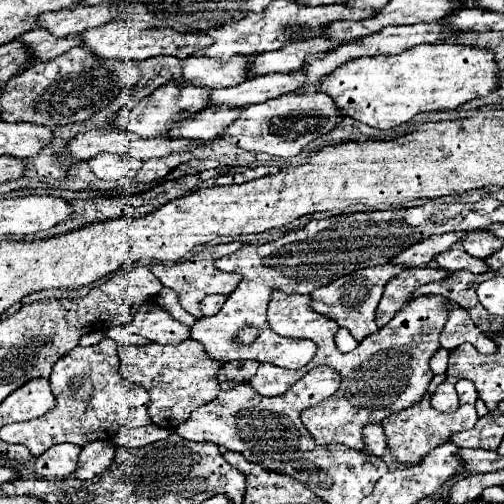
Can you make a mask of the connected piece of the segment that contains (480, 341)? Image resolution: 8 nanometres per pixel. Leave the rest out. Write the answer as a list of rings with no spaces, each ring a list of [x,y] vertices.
[[[452,305],[448,307],[448,323],[442,331],[442,347],[452,351],[462,343],[472,343],[480,353],[494,353],[496,345],[494,341],[490,341],[468,317],[468,311]]]

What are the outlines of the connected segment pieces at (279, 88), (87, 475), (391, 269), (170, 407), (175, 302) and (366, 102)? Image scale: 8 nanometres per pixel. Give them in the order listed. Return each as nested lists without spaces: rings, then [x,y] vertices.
[[[268,73],[260,77],[252,77],[236,87],[228,89],[212,89],[210,103],[220,105],[226,103],[230,107],[246,107],[254,103],[264,103],[274,97],[282,97],[286,93],[298,93],[304,85],[304,73]]]
[[[94,441],[82,447],[74,475],[78,479],[92,479],[100,475],[114,459],[114,445],[110,441]]]
[[[386,263],[380,267],[370,267],[370,269],[360,269],[354,271],[350,275],[344,275],[336,281],[332,281],[326,287],[320,287],[312,293],[312,309],[316,309],[322,315],[328,315],[330,319],[334,319],[340,327],[346,327],[352,337],[360,343],[364,337],[372,335],[378,331],[378,325],[374,321],[374,313],[378,307],[378,301],[382,297],[382,291],[386,287],[386,283],[396,277],[396,273],[400,273],[404,267],[402,265],[394,265],[394,263]]]
[[[186,339],[178,345],[118,345],[120,373],[124,379],[144,387],[150,393],[148,415],[154,425],[174,431],[180,423],[190,417],[194,409],[218,397],[218,371],[224,363],[212,359],[204,351],[204,345],[194,339]]]
[[[163,287],[158,295],[154,297],[154,301],[156,301],[162,309],[166,309],[166,311],[172,315],[172,319],[175,319],[180,323],[192,325],[194,321],[197,321],[194,315],[186,313],[186,311],[180,307],[180,301],[177,293],[174,293],[174,290],[170,288]]]
[[[434,43],[434,45],[416,45],[398,55],[374,55],[374,57],[358,57],[344,63],[336,73],[330,73],[322,83],[320,91],[332,95],[340,109],[346,109],[348,117],[354,121],[362,121],[376,129],[394,129],[414,115],[424,111],[450,111],[458,109],[466,101],[486,97],[490,91],[498,87],[500,69],[496,65],[494,53],[490,49],[466,47],[466,45],[450,45],[450,43]]]

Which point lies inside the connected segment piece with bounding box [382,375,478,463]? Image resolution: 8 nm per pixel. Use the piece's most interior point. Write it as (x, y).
(412, 432)

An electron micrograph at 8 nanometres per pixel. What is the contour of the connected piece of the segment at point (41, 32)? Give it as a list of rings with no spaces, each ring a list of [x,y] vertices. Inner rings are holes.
[[[36,27],[28,33],[24,33],[22,37],[18,37],[18,41],[28,45],[30,53],[34,55],[36,61],[48,61],[50,57],[58,57],[64,51],[68,51],[72,47],[78,47],[82,43],[80,35],[56,37],[56,35],[48,33],[48,29],[42,29],[42,27]]]

